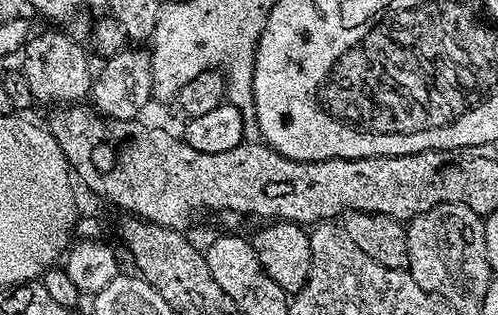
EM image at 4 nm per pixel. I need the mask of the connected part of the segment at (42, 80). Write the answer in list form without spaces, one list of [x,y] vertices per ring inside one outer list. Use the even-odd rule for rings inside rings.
[[[58,31],[36,35],[27,42],[20,64],[20,70],[26,76],[28,89],[32,89],[35,100],[39,104],[54,103],[50,105],[74,105],[85,100],[82,98],[87,98],[92,88],[92,72],[90,73],[90,63],[86,60],[85,49],[76,40],[69,39]]]

